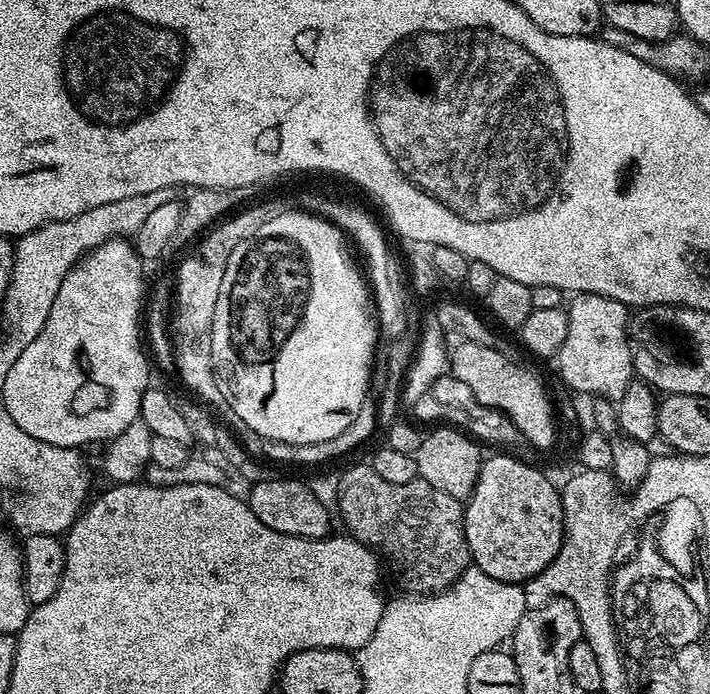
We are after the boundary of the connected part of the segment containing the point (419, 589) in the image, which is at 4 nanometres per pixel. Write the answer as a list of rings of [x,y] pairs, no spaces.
[[[364,462],[341,474],[336,484],[336,504],[348,527],[345,529],[385,561],[388,559],[392,563],[393,570],[400,575],[400,584],[405,593],[430,596],[444,592],[470,566],[464,533],[464,504],[450,498],[450,494],[442,494],[442,490],[434,490],[430,482],[419,478],[410,482],[385,482],[379,474],[374,474],[371,463]]]

